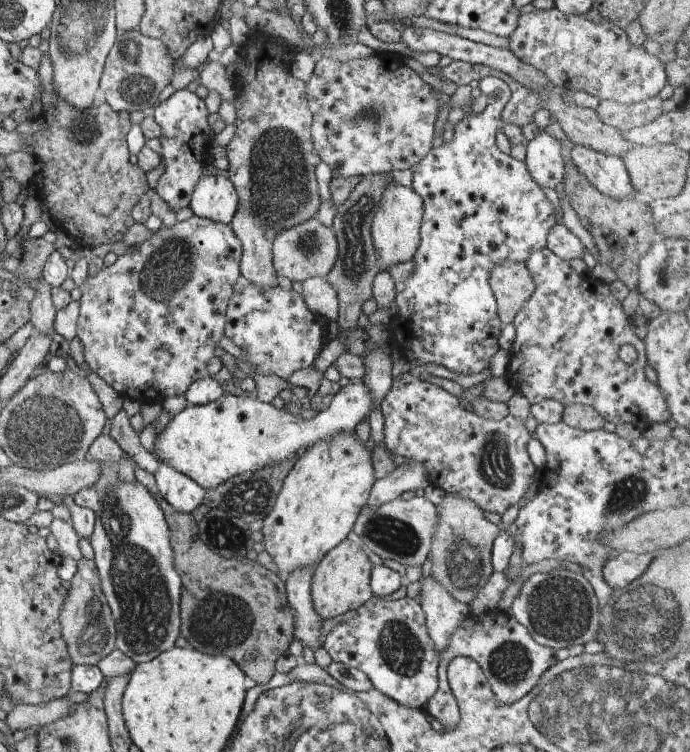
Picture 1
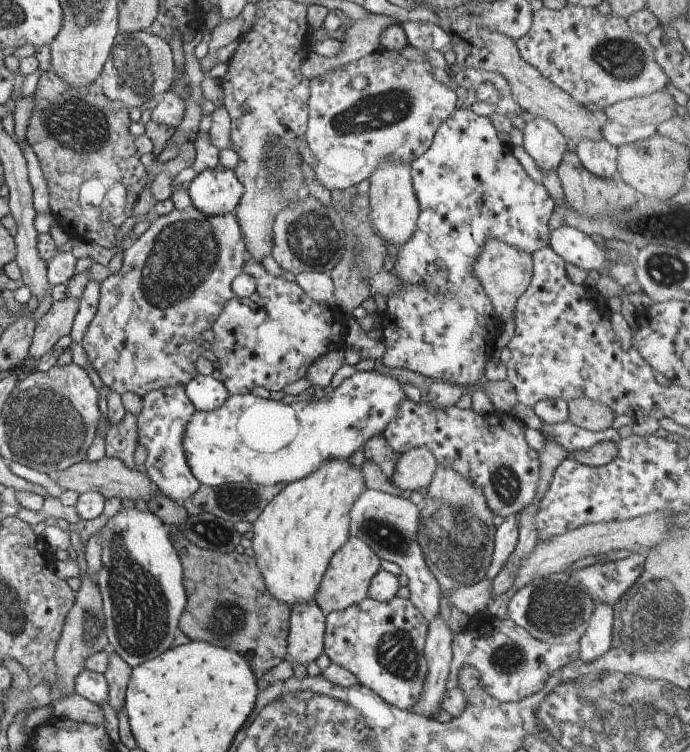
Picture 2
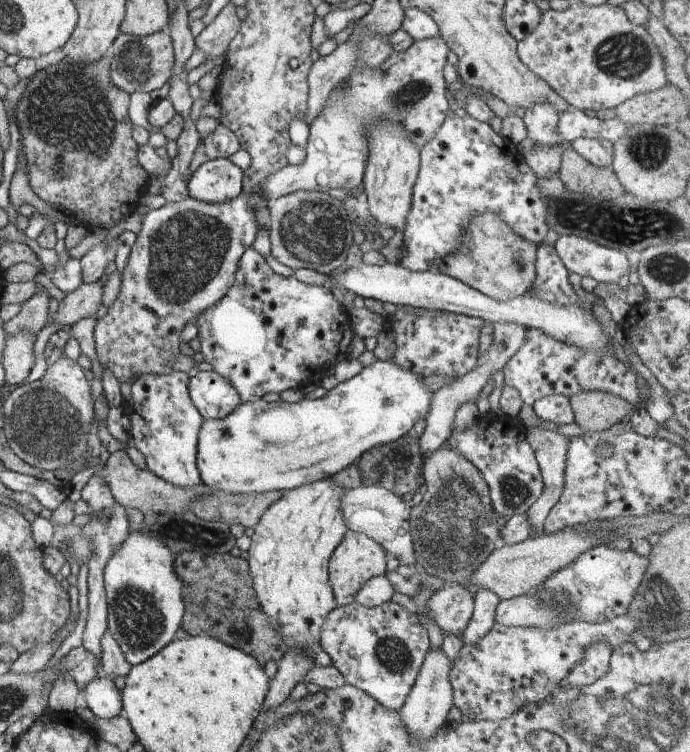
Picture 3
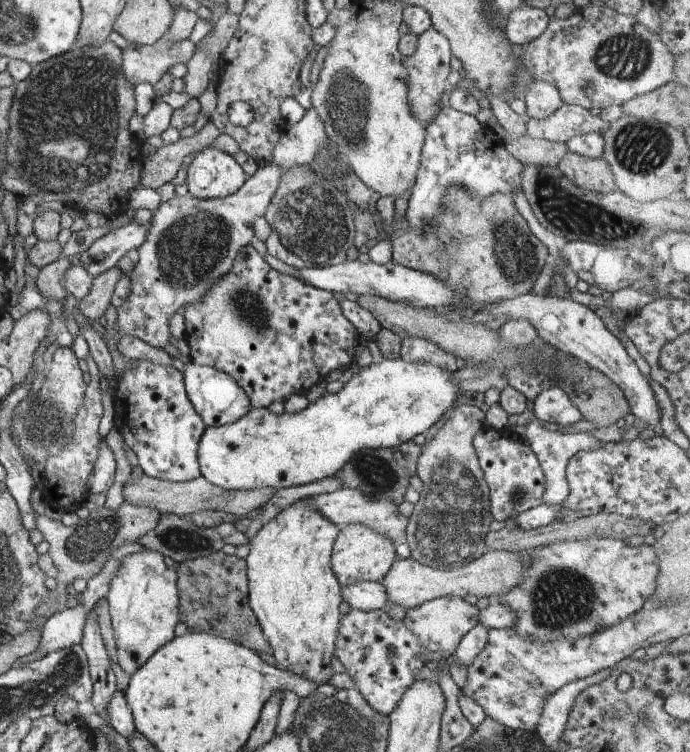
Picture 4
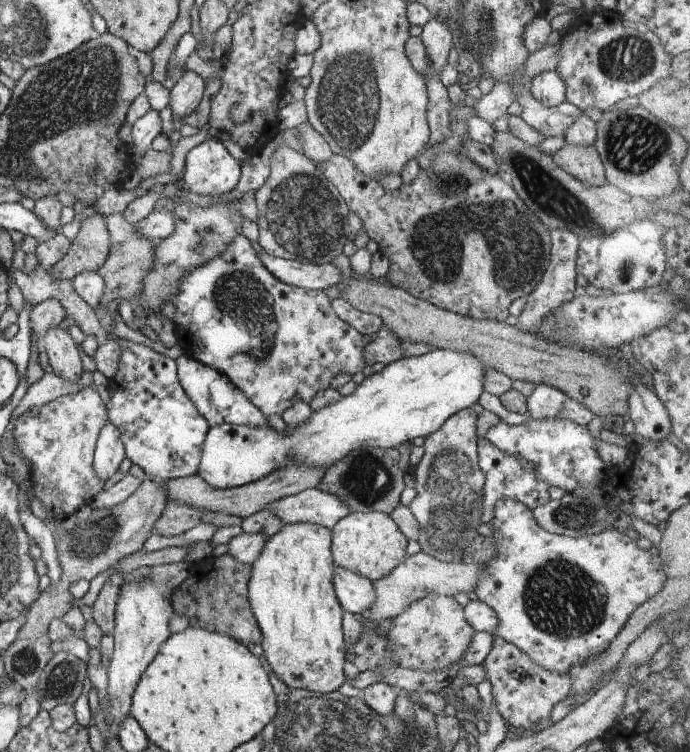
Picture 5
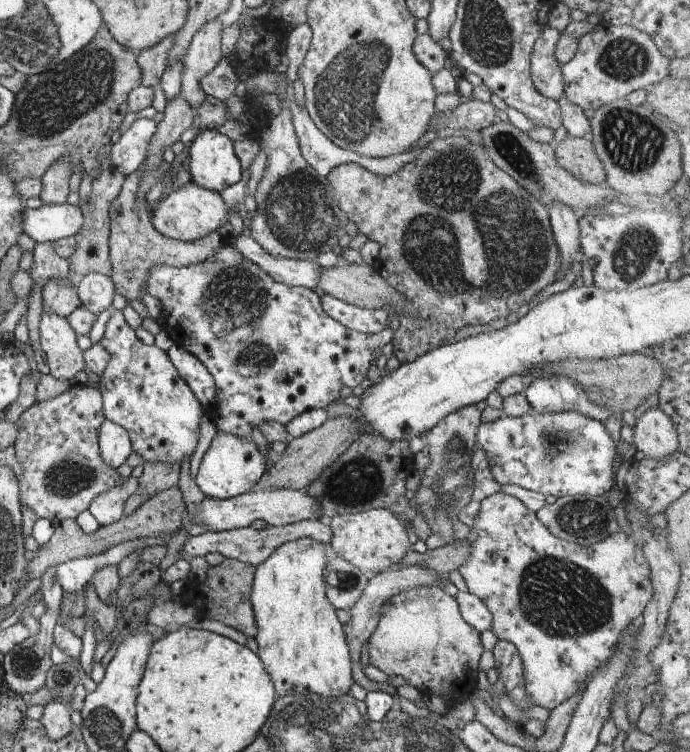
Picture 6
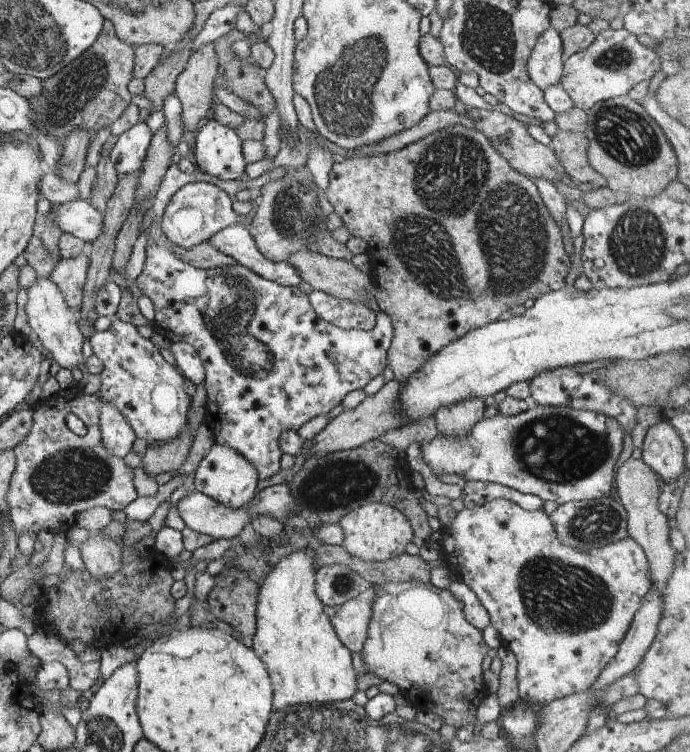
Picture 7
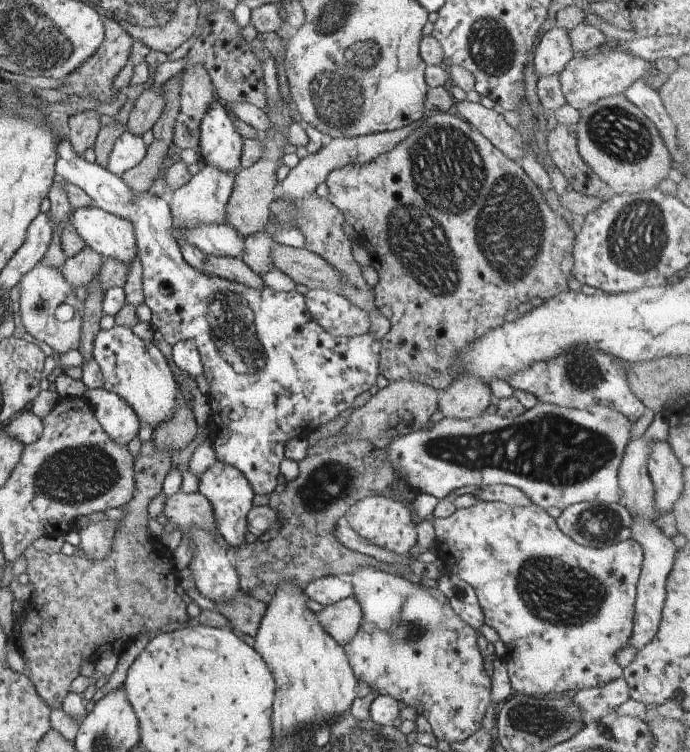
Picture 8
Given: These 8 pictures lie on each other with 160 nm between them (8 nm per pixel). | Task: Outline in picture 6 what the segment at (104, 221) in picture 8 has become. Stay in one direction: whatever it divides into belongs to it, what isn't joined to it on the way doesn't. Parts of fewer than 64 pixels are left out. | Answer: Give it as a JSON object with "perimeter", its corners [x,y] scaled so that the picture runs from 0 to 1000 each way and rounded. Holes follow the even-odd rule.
{"perimeter":[[[61,273],[55,278],[39,275],[32,281],[33,309],[54,323],[78,323],[84,318],[107,315],[119,307],[120,282],[113,273]]]}

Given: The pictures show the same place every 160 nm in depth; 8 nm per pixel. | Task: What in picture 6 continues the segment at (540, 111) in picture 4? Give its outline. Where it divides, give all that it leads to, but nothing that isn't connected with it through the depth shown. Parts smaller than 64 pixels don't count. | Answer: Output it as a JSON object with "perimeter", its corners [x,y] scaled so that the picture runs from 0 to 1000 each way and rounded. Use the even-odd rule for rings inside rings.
{"perimeter":[[[796,32],[784,40],[783,48],[772,59],[770,69],[770,109],[794,132],[810,134],[819,125],[819,112],[813,94],[813,85],[804,78],[803,65],[813,44]]]}

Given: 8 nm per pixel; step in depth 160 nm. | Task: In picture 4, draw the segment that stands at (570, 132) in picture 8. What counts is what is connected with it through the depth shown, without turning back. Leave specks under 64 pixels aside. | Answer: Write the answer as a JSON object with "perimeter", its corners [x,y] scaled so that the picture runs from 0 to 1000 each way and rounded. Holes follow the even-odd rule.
{"perimeter":[[[823,201],[807,223],[849,254],[883,258],[893,251],[886,222],[874,209],[854,210]]]}

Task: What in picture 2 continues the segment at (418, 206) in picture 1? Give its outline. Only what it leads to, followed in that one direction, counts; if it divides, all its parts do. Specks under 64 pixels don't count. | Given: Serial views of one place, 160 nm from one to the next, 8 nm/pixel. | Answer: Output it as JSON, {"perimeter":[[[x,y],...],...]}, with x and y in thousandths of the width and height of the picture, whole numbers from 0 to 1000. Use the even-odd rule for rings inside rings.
{"perimeter":[[[559,213],[536,234],[536,254],[532,259],[539,293],[542,293],[541,298],[545,301],[551,315],[559,319],[562,324],[572,327],[574,331],[594,319],[609,286],[606,266],[603,266],[597,247],[596,226],[594,215],[571,215],[571,213],[565,215],[565,213]]]}

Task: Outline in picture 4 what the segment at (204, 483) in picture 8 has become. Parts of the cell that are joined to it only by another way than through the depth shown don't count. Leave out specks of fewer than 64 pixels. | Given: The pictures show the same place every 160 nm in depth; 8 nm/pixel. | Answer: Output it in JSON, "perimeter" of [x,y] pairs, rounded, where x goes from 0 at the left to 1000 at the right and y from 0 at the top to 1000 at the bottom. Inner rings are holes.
{"perimeter":[[[554,479],[523,489],[487,524],[472,524],[449,535],[438,548],[397,551],[388,541],[359,545],[357,553],[328,565],[300,568],[286,598],[293,634],[323,652],[416,649],[481,634],[507,606],[523,597],[571,596],[617,574],[658,540],[670,519],[657,511],[655,495],[620,481]]]}

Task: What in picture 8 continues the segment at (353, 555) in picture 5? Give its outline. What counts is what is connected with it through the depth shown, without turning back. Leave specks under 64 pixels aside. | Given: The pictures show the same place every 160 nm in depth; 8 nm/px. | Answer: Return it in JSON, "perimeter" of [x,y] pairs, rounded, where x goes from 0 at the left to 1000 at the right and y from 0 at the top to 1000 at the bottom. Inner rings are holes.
{"perimeter":[[[545,658],[520,665],[504,677],[499,689],[519,713],[551,729],[558,729],[577,738],[587,738],[603,730],[603,721],[606,721],[603,698],[597,694],[594,680],[590,673],[568,662]]]}

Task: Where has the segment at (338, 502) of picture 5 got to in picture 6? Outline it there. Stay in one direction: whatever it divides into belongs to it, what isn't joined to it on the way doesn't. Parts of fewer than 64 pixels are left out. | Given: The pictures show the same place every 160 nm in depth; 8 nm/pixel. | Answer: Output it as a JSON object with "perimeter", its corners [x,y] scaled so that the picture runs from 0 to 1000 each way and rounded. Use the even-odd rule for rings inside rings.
{"perimeter":[[[383,650],[345,658],[332,664],[309,664],[299,661],[286,678],[290,697],[313,706],[332,706],[348,701],[359,701],[377,689],[394,701],[419,698],[446,690],[465,690],[465,673],[443,652]]]}

